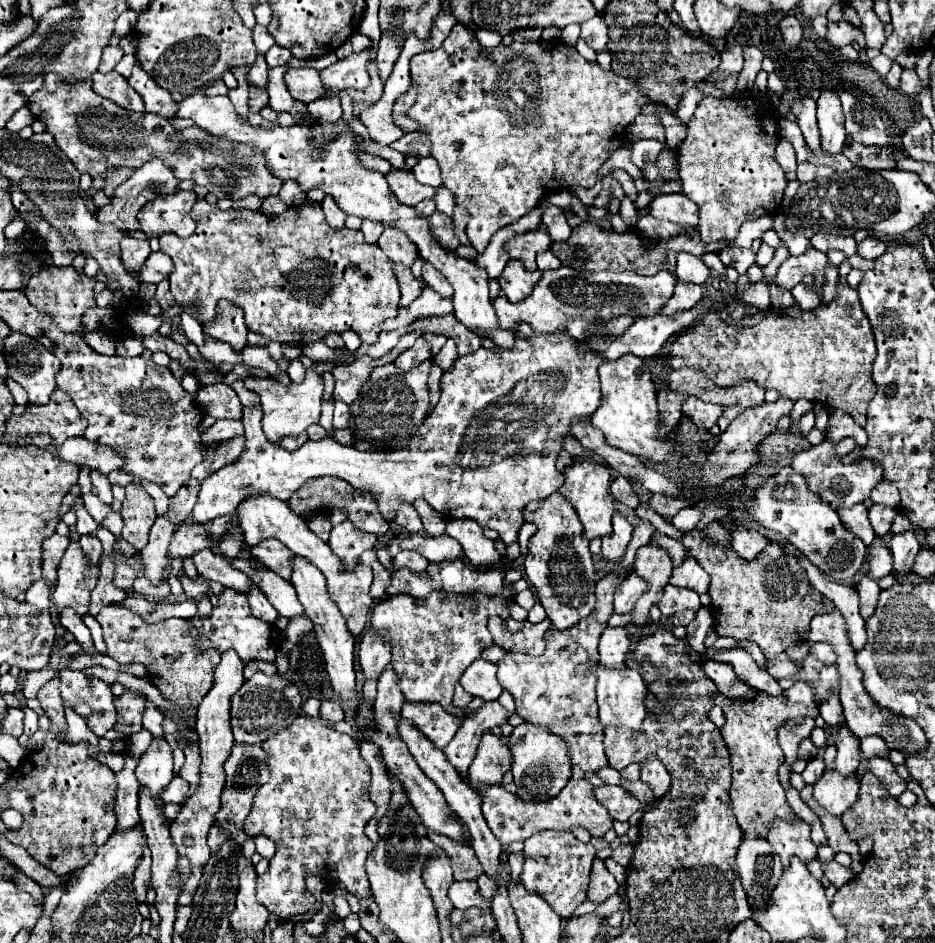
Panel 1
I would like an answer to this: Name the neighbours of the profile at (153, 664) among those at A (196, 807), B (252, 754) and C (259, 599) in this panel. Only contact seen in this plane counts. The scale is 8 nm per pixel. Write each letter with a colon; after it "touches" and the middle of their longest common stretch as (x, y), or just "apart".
A: touches (212, 683)
B: apart
C: apart

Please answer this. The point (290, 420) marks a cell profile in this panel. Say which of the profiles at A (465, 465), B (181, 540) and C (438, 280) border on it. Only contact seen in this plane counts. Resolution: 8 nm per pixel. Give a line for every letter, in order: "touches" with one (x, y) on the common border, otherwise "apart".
A: touches (262, 428)
B: apart
C: apart

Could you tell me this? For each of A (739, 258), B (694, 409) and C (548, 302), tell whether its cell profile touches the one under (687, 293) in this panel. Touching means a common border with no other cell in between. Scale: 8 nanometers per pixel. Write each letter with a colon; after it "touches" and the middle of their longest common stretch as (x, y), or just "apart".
A: apart
B: apart
C: touches (670, 297)

